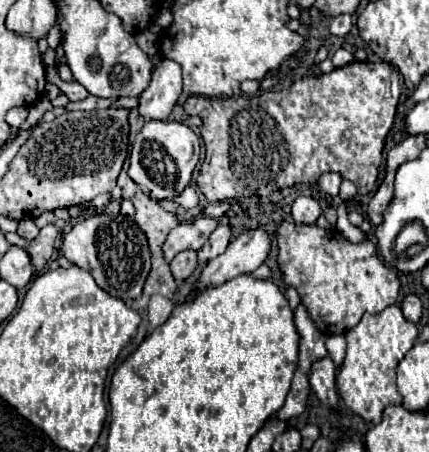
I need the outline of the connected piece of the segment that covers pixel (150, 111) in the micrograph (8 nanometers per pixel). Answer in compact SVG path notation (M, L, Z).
M164 59L156 67L144 93L140 95L138 111L144 119L154 117L164 121L172 113L172 107L176 105L180 93L182 93L182 67L172 59Z

